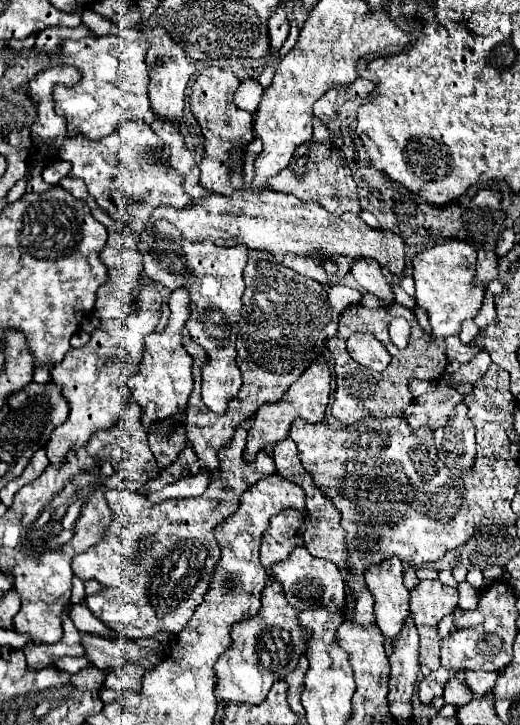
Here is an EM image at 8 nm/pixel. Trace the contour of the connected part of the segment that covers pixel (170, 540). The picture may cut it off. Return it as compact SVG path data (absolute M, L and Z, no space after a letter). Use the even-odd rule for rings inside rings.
M250 420L238 426L234 438L220 450L220 466L218 474L214 474L216 480L212 480L198 498L176 498L154 504L146 500L146 496L128 490L116 488L106 492L106 502L112 510L108 534L90 550L76 554L72 570L80 578L81 574L89 574L92 580L108 586L104 592L88 596L86 606L92 614L100 614L100 620L106 622L110 630L124 632L126 638L138 640L160 632L178 634L192 618L220 558L214 528L238 510L240 496L248 486L276 472L272 456L264 450L260 450L254 462L244 460L248 428ZM148 536L156 536L156 542L150 550L140 552L140 542Z

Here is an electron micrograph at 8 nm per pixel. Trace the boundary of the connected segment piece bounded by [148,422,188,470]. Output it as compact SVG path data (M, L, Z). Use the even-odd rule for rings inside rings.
M162 422L152 426L152 430L148 432L148 442L152 448L152 454L158 462L158 466L164 470L166 466L174 464L174 460L178 458L178 454L186 448L186 432L184 426L180 424L176 430L162 434Z

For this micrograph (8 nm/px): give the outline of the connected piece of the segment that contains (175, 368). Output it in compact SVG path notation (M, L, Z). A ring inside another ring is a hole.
M184 288L170 294L170 320L164 332L154 332L146 336L146 350L142 358L142 368L138 374L130 376L128 386L132 390L132 398L142 408L142 426L150 430L152 424L160 420L172 420L174 426L182 420L182 414L188 406L188 396L192 392L192 358L182 346L182 328L190 316L188 312L188 292Z

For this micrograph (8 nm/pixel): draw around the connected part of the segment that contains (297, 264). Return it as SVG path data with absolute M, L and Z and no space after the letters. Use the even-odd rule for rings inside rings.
M284 256L284 266L318 280L322 286L326 286L330 282L330 276L324 272L322 264L316 258L302 258L302 256Z

